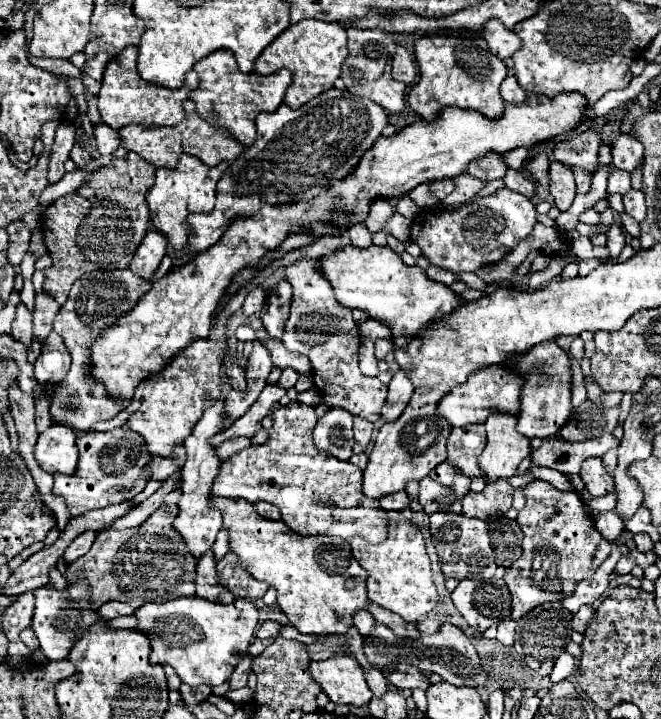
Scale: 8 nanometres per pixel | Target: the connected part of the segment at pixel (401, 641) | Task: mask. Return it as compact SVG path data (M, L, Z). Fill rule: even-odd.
M378 624L374 632L368 636L370 644L368 650L364 650L366 658L374 666L386 666L392 662L408 662L416 668L420 668L426 674L440 674L444 682L452 686L468 686L468 688L482 688L488 682L488 674L482 668L482 660L470 642L470 638L452 624L442 624L440 632L434 636L422 636L422 638L398 638L388 626ZM374 646L374 648L372 648Z

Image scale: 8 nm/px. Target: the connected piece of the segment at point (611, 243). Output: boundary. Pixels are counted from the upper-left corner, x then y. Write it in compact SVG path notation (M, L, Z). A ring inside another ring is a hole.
M616 222L610 224L610 228L606 230L606 248L610 252L608 258L598 258L600 264L614 264L616 258L620 256L622 248L626 246L626 236L624 236L624 228Z

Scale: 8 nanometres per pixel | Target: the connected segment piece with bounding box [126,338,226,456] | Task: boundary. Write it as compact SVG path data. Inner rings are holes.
M198 338L168 362L168 366L148 380L142 394L142 406L130 416L126 426L138 432L152 456L172 456L174 450L192 434L202 412L221 394L220 368L226 351L226 339Z

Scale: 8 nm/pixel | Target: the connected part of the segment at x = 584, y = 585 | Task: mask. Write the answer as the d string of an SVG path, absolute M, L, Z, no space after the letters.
M623 532L618 540L620 543L611 545L612 551L609 557L605 560L605 563L601 564L596 574L594 574L590 580L578 582L574 594L570 594L570 596L566 596L566 598L562 600L562 606L564 606L566 610L570 610L572 614L576 614L580 606L584 606L584 604L594 604L594 602L606 592L606 588L609 586L610 572L614 570L621 557L620 544L625 544L627 542L626 540L632 539L633 536L631 532Z

